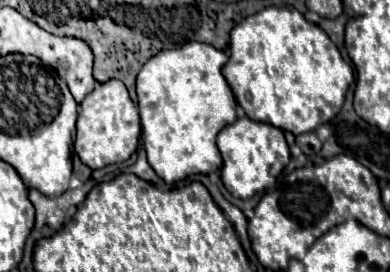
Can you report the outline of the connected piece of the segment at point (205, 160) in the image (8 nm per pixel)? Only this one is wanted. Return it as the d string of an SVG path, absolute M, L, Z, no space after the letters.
M188 42L152 56L138 74L138 110L148 164L172 184L192 174L208 174L222 166L216 134L236 120L236 100L222 74L228 56L214 46Z

